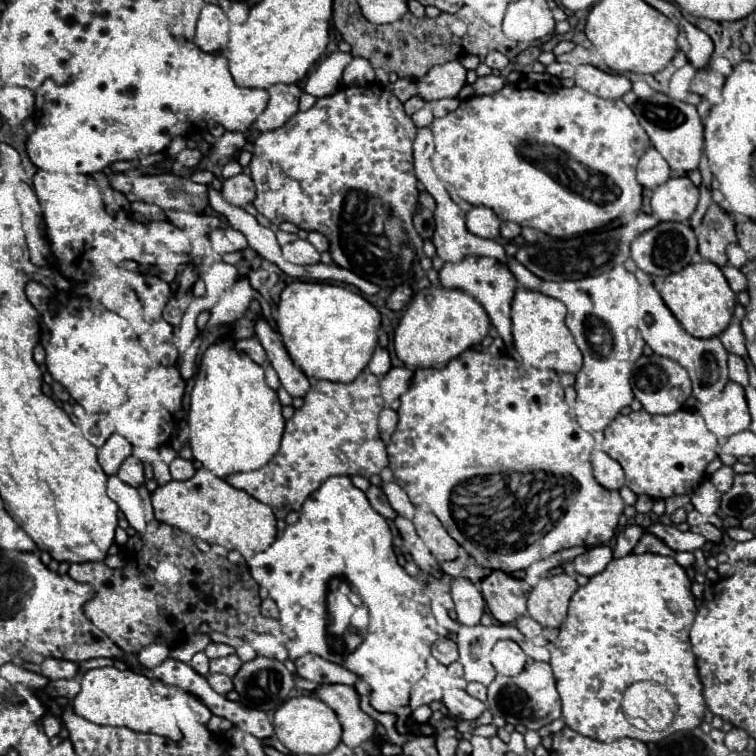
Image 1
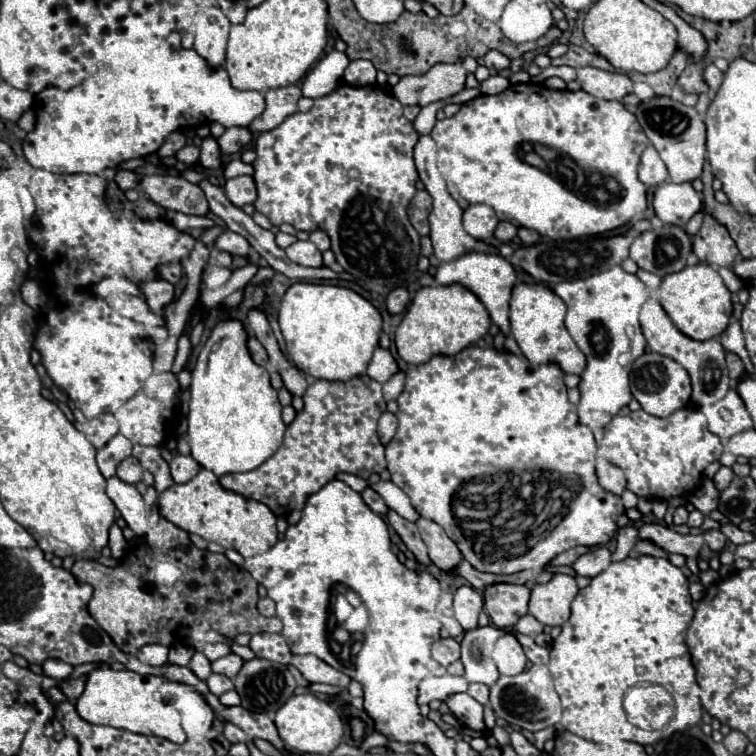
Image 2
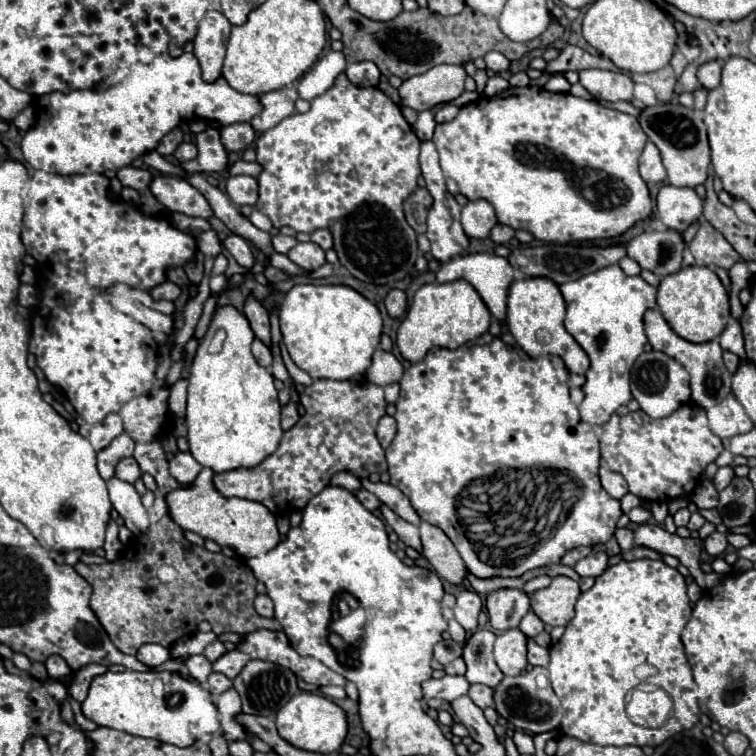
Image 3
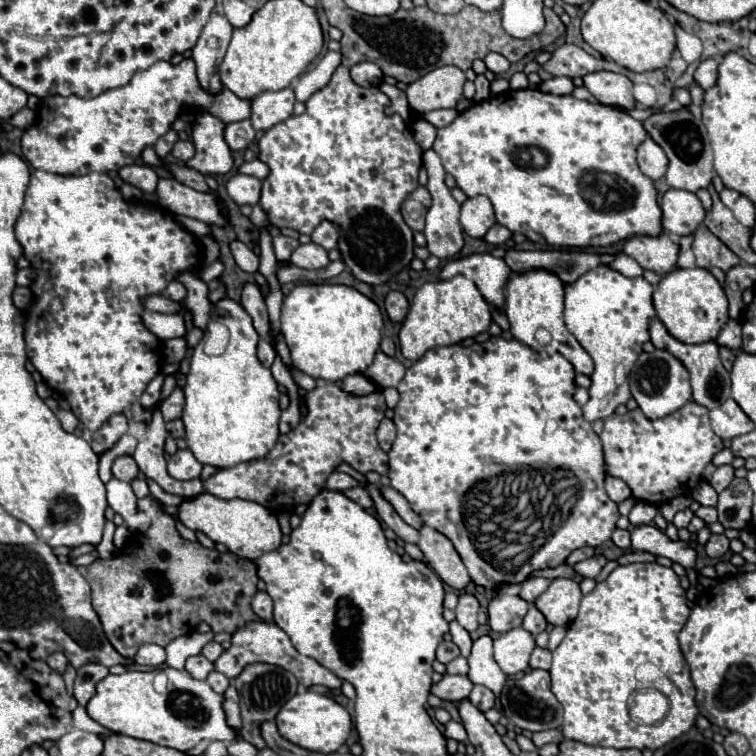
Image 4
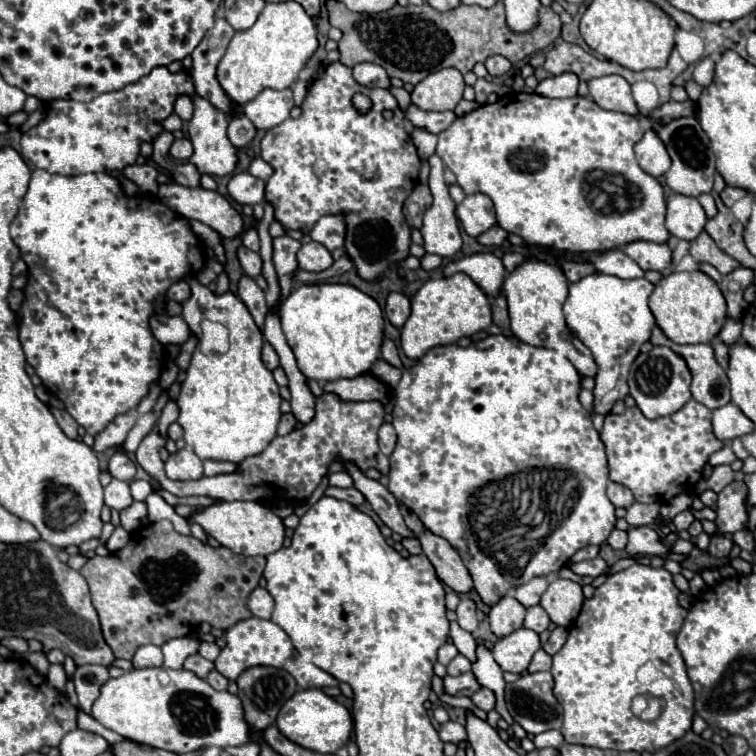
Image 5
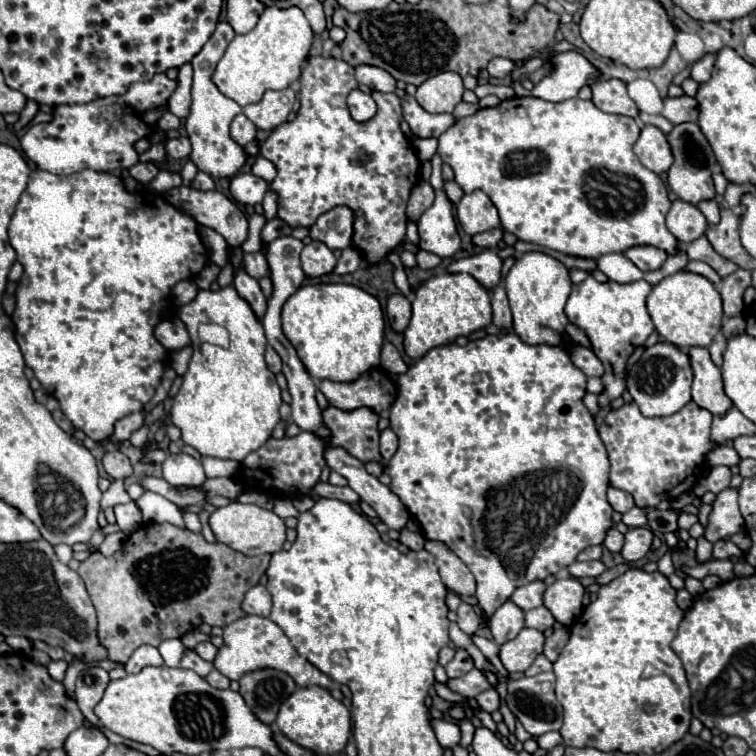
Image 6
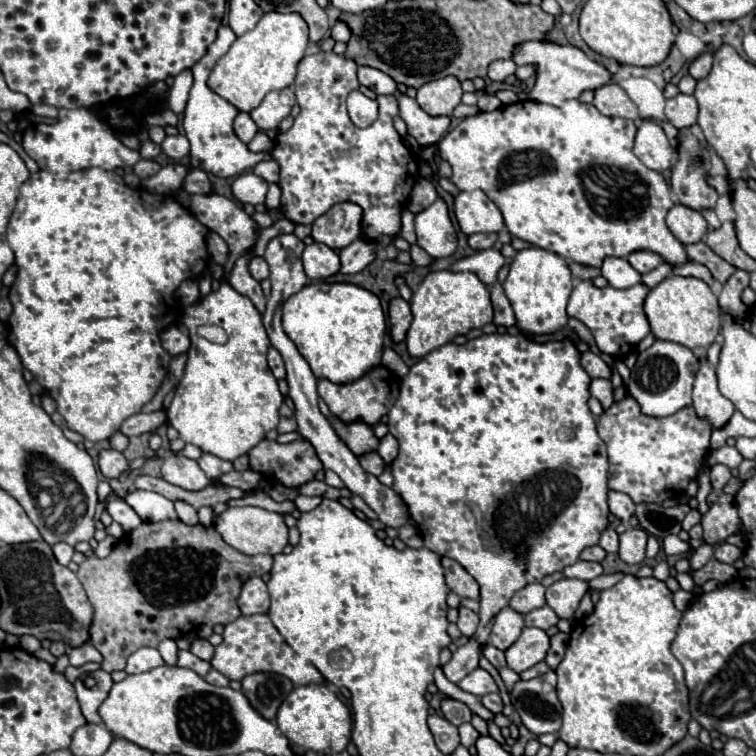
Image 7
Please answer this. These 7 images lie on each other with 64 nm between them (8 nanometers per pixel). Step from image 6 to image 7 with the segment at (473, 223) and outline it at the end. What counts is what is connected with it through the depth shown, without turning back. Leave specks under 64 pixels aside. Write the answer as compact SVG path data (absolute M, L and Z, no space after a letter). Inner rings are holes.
M482 190L458 192L454 196L454 216L466 236L476 232L500 232L504 228L502 212Z

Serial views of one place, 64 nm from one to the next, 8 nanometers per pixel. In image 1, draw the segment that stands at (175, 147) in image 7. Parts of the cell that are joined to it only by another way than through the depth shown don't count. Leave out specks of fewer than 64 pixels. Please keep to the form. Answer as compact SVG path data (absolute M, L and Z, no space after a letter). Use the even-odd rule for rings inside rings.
M186 148L186 150L182 150L182 152L176 156L176 160L178 160L182 166L194 168L194 166L202 160L202 152L196 150L196 148Z

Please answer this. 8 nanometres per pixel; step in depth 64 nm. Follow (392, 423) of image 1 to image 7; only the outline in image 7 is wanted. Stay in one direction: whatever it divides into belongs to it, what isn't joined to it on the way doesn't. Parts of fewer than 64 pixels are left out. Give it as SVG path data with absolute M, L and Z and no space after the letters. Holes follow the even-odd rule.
M386 434L382 440L380 440L380 446L378 446L378 454L382 456L382 460L386 462L386 466L392 464L392 460L396 460L398 456L398 442L392 434Z

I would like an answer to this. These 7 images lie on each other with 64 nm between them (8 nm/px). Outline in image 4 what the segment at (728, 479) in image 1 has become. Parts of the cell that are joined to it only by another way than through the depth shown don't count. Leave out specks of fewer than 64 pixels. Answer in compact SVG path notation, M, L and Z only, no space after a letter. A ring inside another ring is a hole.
M718 466L710 484L712 484L712 488L716 488L716 492L722 492L732 480L734 480L734 468L732 466Z

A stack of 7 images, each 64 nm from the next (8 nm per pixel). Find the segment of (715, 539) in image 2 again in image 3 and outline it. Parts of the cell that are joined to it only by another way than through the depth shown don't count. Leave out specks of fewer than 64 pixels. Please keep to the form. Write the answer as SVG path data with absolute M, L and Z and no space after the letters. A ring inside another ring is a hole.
M712 532L706 540L704 540L704 548L706 552L712 556L712 558L718 558L726 552L728 548L728 540L726 540L726 534L720 534L720 532Z

